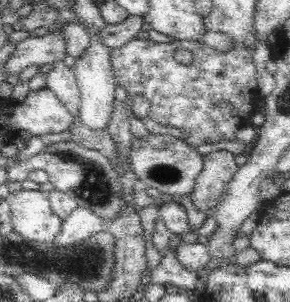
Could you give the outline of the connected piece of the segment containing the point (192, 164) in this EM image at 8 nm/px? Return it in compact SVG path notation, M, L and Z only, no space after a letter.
M149 133L147 141L133 137L129 163L140 186L157 190L159 196L168 200L174 195L180 197L190 195L194 191L194 185L196 185L195 179L203 169L203 157L186 141L170 135L152 133Z

